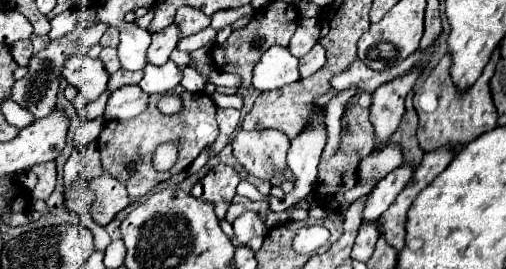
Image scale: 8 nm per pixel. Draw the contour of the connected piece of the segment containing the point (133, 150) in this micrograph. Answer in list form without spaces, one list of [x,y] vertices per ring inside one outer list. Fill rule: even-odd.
[[[184,91],[184,93],[176,93],[176,95],[182,95],[182,101],[184,101],[184,109],[178,115],[164,117],[156,109],[160,95],[150,95],[148,111],[144,111],[140,117],[126,119],[126,121],[106,121],[102,133],[96,139],[103,169],[112,177],[116,177],[128,189],[130,201],[138,201],[140,197],[148,195],[150,189],[156,187],[160,181],[184,171],[200,155],[200,151],[216,139],[216,133],[218,133],[218,125],[214,119],[216,107],[212,103],[208,103],[210,95],[206,95],[204,91],[200,91],[200,93]],[[162,143],[180,143],[178,159],[176,159],[174,167],[166,173],[154,171],[154,167],[152,167],[154,149]]]

